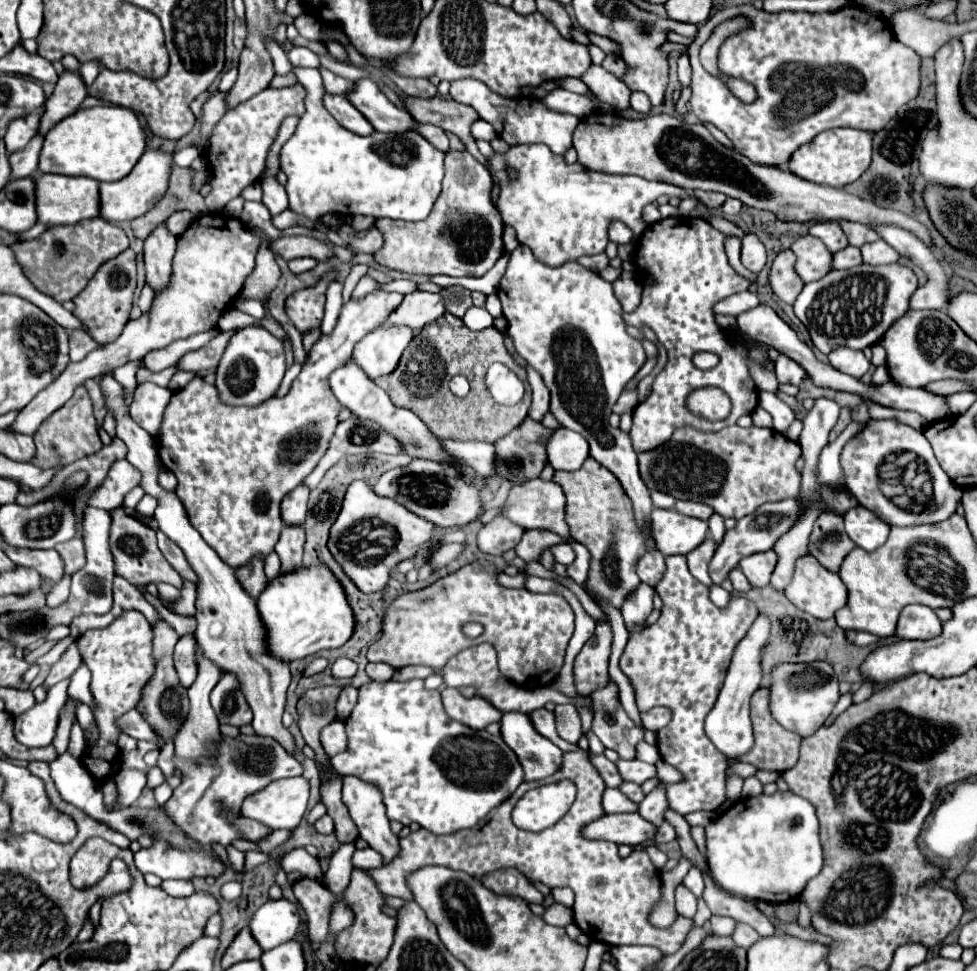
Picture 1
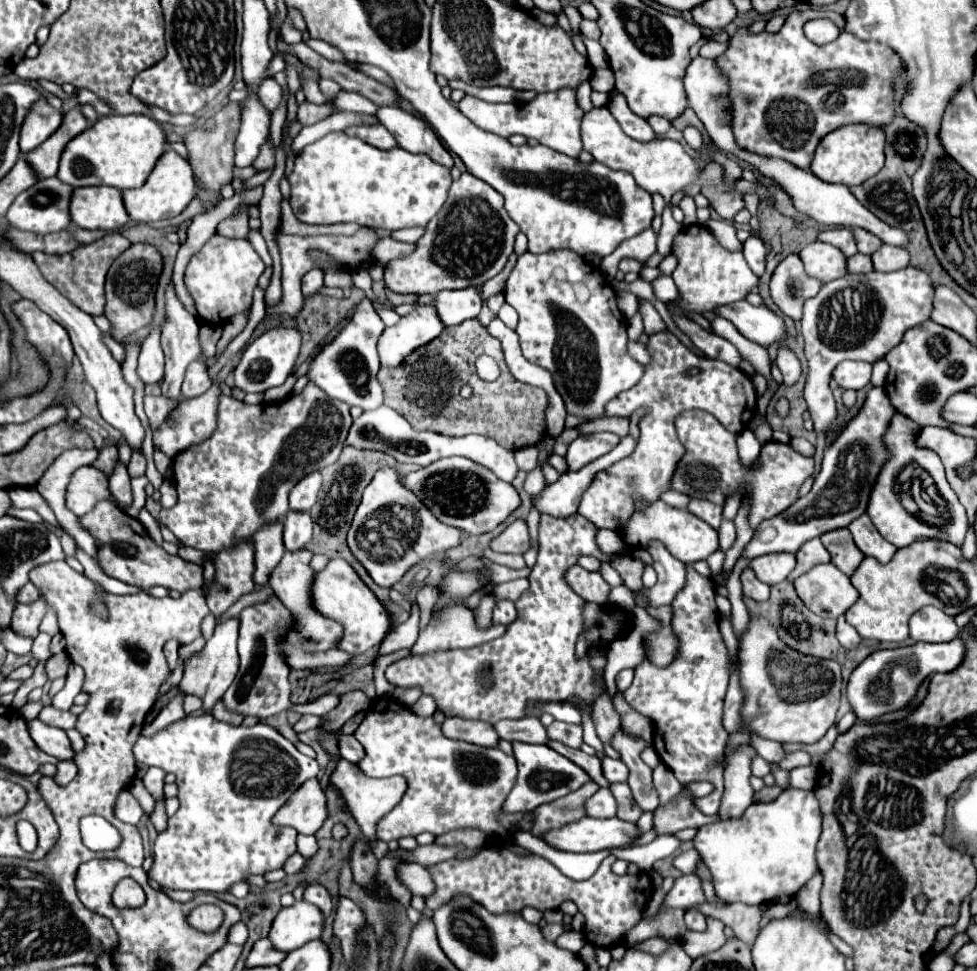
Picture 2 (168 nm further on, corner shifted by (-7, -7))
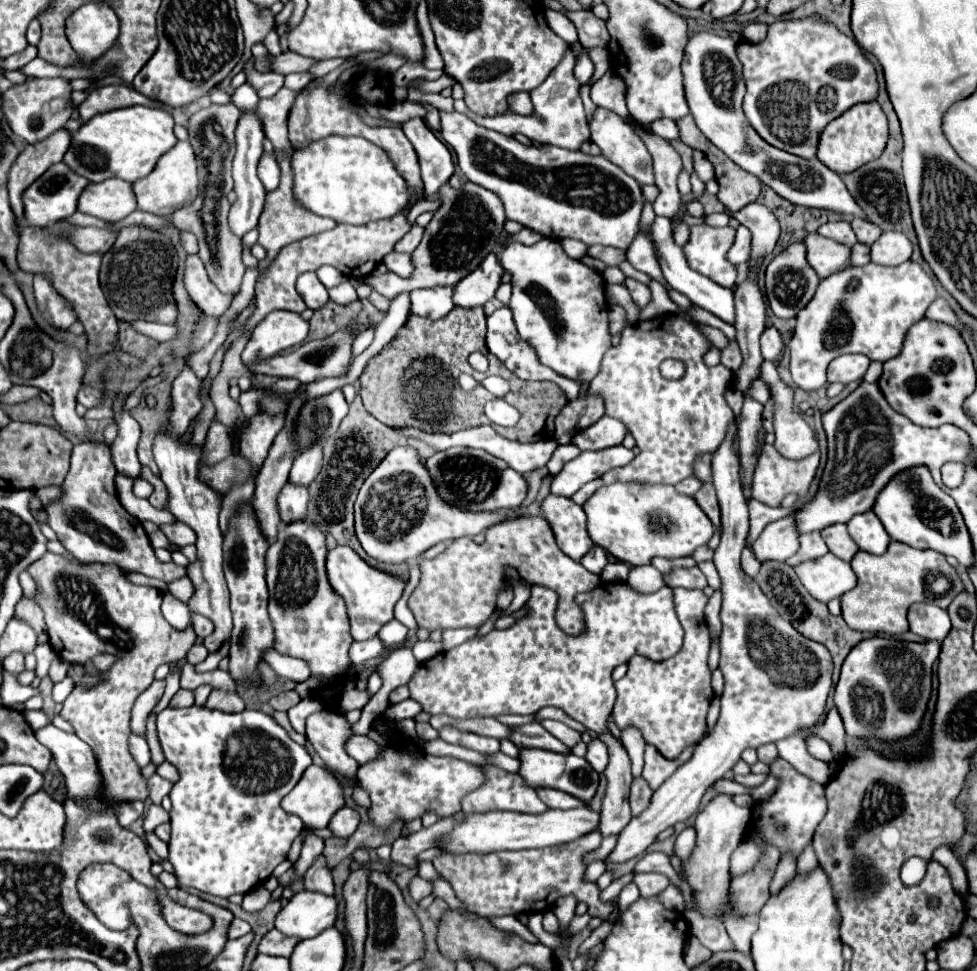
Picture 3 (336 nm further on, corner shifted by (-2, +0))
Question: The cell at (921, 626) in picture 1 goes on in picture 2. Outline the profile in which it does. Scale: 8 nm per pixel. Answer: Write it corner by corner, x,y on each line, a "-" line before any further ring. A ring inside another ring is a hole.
923,607
909,621
909,637
913,641
943,643
955,639
957,635
959,627
955,625
953,617
945,615
937,607

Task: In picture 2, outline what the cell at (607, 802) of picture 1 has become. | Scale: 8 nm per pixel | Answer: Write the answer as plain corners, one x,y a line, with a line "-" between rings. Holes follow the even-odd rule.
599,789
587,803
585,803
589,817
617,817
617,803
613,799
613,793
609,789

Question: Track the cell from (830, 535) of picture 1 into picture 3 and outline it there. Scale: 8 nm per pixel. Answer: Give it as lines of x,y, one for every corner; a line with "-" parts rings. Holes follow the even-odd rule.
832,524
828,528
822,530
822,538
826,542
826,546
830,548
830,552
834,556
838,556
840,560
850,562
854,558
854,554
858,552
856,542
850,538
846,524

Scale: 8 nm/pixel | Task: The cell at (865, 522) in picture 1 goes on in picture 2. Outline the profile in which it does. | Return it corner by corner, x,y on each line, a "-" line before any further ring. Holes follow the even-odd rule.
861,515
859,519
853,519
853,523
849,523
849,531
851,531
851,535
853,535
855,545
857,545
865,555
875,557
875,559
881,561
881,563
887,563
887,561
893,557
893,553
897,551
897,547
895,547
893,543
885,541
885,539
877,533
875,525
871,523
871,519
869,519
867,515

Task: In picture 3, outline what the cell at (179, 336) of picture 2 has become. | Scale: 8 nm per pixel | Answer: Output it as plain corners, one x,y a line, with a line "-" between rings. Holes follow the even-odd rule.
168,424
158,432
154,440
154,458
160,468
160,478
168,488
170,500
168,510
184,524
188,524
198,540
198,558
194,564
188,566
188,576
194,582
194,596
190,598
188,606
196,610
202,616
208,616
214,622
214,632
202,640
202,644
208,648
208,652
214,652
220,648
220,644
230,636
232,630
232,614
228,606
228,588
224,584
224,572
222,572
222,532
218,526
218,512
220,512
220,500
218,494
200,484
198,472
198,460
202,456
200,448
194,448
188,444
182,444
182,438
168,438

